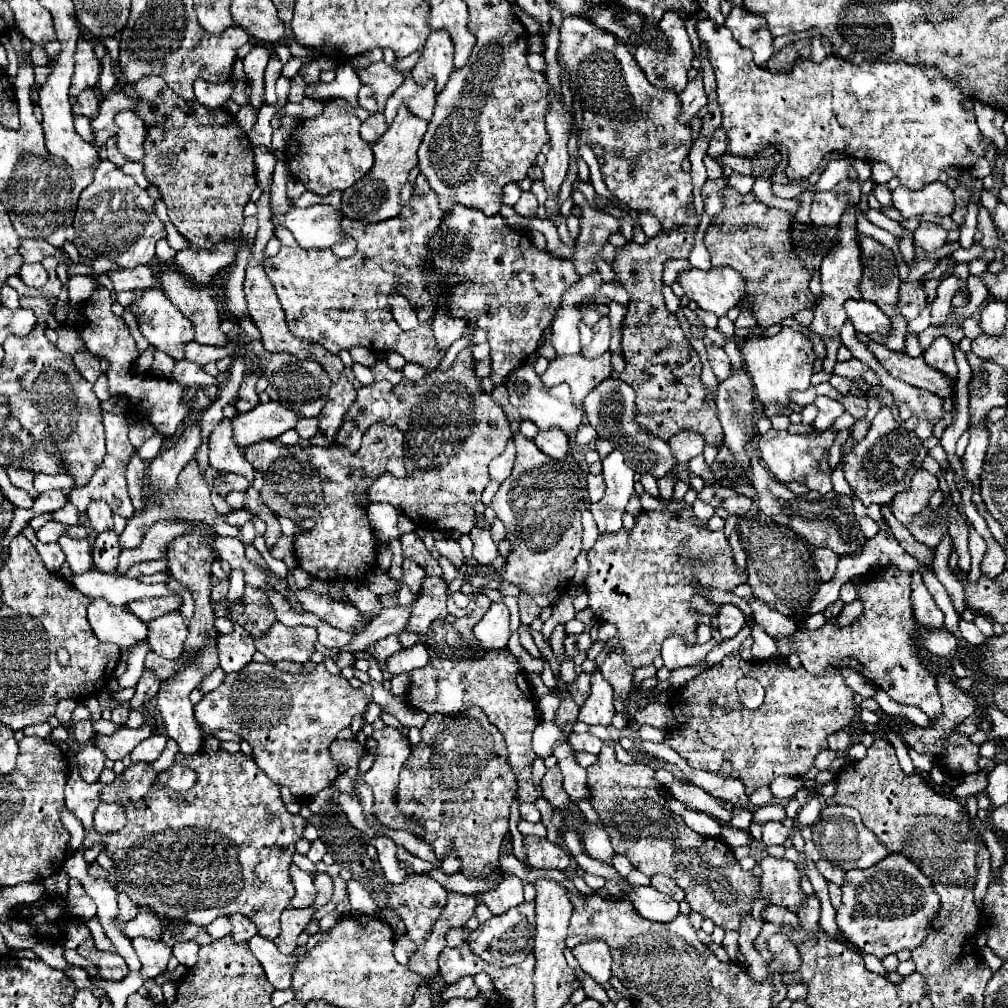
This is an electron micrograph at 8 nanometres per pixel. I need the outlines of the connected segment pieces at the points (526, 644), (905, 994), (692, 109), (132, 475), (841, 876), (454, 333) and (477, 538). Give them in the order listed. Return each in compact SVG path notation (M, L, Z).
M521 623L518 627L518 634L522 646L529 654L535 659L542 658L542 655L533 640L532 631L529 626Z
M911 974L905 978L903 984L897 986L899 988L899 996L905 1002L921 1002L927 994L925 994L925 980L921 974Z
M701 78L689 80L685 92L679 94L679 100L681 100L681 114L677 116L677 120L681 124L689 124L691 118L707 104L707 96L705 96L705 90L703 90Z
M135 454L133 460L127 466L127 484L129 484L129 496L133 500L135 512L139 514L145 506L145 490L143 490L143 476L145 476L145 462Z
M819 860L819 862L817 862L817 870L825 876L827 882L833 882L833 884L837 884L837 886L841 886L841 884L845 882L845 870L839 868L839 866L829 864L827 860Z
M441 298L439 302L439 310L435 314L435 320L433 320L433 332L435 332L435 338L437 338L437 348L441 352L445 352L465 330L469 322L465 318L453 318L449 316L447 312L447 300Z
M477 524L473 532L469 532L469 536L473 542L472 556L479 564L491 564L499 556L497 544L493 542L490 530L481 530L481 526Z

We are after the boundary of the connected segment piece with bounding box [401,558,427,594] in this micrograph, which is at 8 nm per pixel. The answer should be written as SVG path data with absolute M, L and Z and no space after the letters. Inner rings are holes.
M405 558L403 562L405 562L405 566L403 566L403 568L405 568L405 572L403 572L405 576L403 576L401 584L407 584L407 586L411 588L411 592L417 594L417 592L421 590L421 580L423 580L427 574L425 574L425 570L423 570L415 560Z

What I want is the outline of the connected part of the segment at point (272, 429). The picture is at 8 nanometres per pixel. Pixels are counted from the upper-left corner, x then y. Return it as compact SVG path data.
M273 400L267 404L259 404L257 408L249 410L247 414L237 414L233 418L235 436L233 440L239 446L251 446L255 442L273 440L285 430L293 428L299 416L295 412L289 412L281 404L275 404Z

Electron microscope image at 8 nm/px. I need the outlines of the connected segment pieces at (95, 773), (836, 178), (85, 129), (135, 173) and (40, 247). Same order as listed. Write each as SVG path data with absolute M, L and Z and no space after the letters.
M85 746L83 750L77 752L75 756L75 762L79 766L79 772L83 776L83 780L87 782L97 782L99 780L99 774L103 772L105 768L105 754L101 748L97 746Z
M833 160L829 162L829 166L825 168L825 172L821 174L819 182L815 184L815 190L831 190L833 186L837 186L839 182L847 180L847 170L851 168L851 160Z
M79 116L79 118L75 120L75 130L77 130L77 134L79 134L83 140L87 140L89 144L95 142L95 132L93 132L93 128L91 128L91 122L85 120L85 116Z
M127 162L123 168L121 168L125 174L131 174L141 188L147 188L147 178L143 176L143 164L141 162Z
M21 240L21 256L23 256L23 262L41 262L43 258L53 256L59 262L73 264L73 260L67 258L67 254L61 248L55 248L45 240Z

